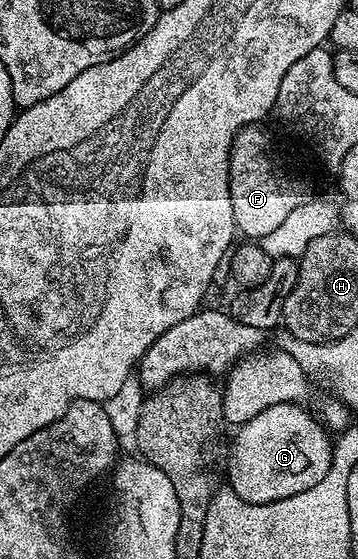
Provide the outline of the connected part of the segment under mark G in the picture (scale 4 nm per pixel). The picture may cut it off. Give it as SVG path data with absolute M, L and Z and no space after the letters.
M292 403L267 407L236 430L237 438L234 441L232 438L227 453L227 485L235 495L239 495L239 499L256 505L287 499L291 495L299 495L299 491L307 491L307 487L315 487L315 483L327 475L333 462L330 434L326 426L317 417L313 418L303 406Z

